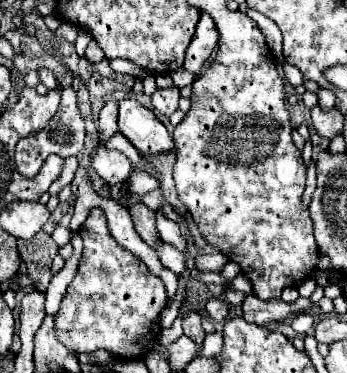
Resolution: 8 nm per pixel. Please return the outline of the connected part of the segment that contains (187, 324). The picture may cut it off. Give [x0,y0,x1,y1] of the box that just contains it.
[183,310,205,344]

